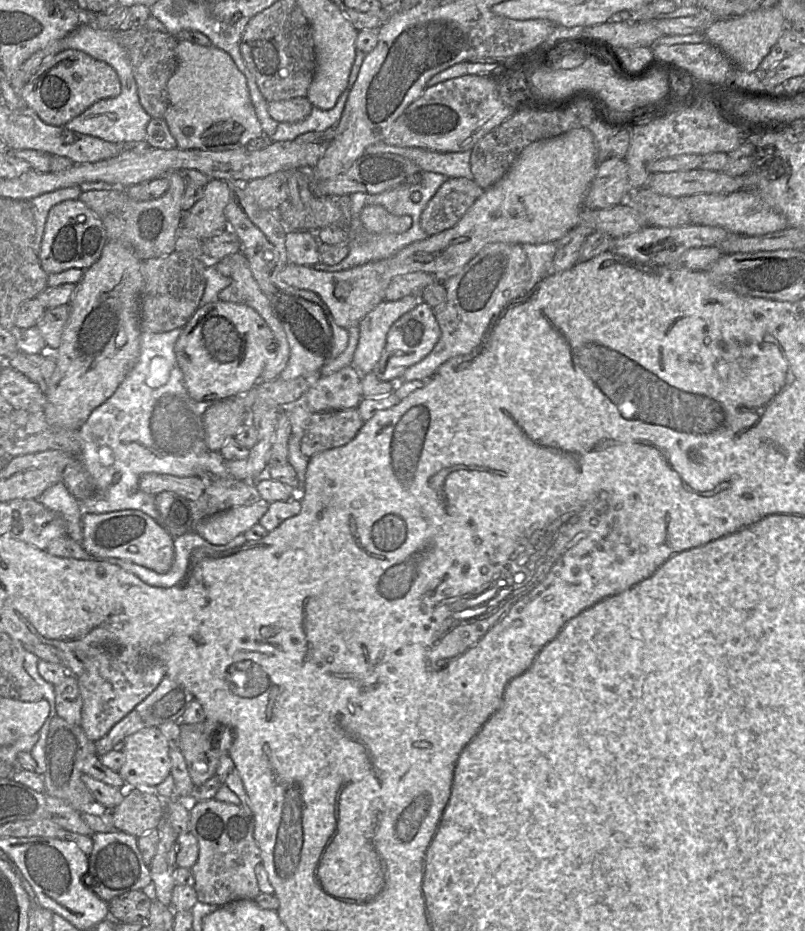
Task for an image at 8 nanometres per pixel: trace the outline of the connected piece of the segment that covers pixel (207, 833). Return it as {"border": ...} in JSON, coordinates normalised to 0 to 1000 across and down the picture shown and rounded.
{"border":[[[267,857],[236,861],[235,894],[246,902],[247,918],[237,932],[246,968],[277,973],[286,969],[316,967],[323,959],[317,931],[325,925],[324,914],[316,900],[316,885],[298,865],[270,860]]]}

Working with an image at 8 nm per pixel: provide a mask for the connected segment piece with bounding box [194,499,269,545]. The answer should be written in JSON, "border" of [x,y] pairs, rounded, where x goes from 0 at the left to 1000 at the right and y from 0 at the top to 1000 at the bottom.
{"border":[[[323,538],[311,544],[294,544],[242,564],[241,570],[266,585],[286,582],[319,563],[332,550],[334,540]]]}

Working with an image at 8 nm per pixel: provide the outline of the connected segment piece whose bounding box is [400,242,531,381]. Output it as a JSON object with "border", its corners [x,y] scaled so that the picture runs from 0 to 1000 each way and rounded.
{"border":[[[606,262],[571,290],[548,302],[554,311],[554,323],[537,331],[548,354],[547,364],[527,386],[503,398],[497,409],[534,407],[558,386],[583,380],[598,368],[607,351],[626,338],[627,329],[655,316],[660,292],[647,263]]]}

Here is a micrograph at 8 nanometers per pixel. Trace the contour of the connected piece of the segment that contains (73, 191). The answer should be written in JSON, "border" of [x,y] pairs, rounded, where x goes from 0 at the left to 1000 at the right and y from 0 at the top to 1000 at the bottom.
{"border":[[[98,200],[71,203],[66,206],[55,207],[40,213],[39,217],[42,236],[45,241],[45,253],[42,259],[42,269],[47,273],[51,266],[51,261],[55,252],[58,233],[63,223],[72,218],[82,215],[94,215],[99,212],[103,205]]]}

